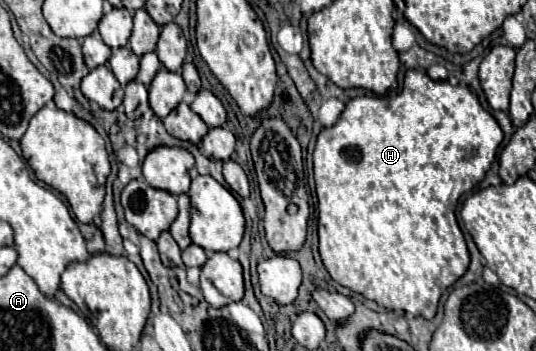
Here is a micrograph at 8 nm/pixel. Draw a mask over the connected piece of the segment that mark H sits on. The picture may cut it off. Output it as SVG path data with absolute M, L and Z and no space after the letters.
M416 69L406 72L404 87L394 97L356 97L356 99L348 101L338 123L328 129L322 129L316 139L316 147L314 147L314 181L316 181L316 195L318 195L320 257L328 269L330 277L336 283L364 295L366 299L376 301L384 309L390 309L390 311L402 309L406 313L420 315L424 319L432 319L436 315L440 295L456 279L460 279L464 275L464 271L468 269L468 263L470 263L468 247L466 247L464 235L462 235L456 215L454 215L458 199L464 193L472 191L484 179L486 171L490 169L490 165L496 157L496 151L498 151L502 139L504 139L504 135L502 135L502 129L498 127L496 119L488 111L482 109L482 105L470 93L467 86L457 84L452 87L448 81L434 81L425 72Z

